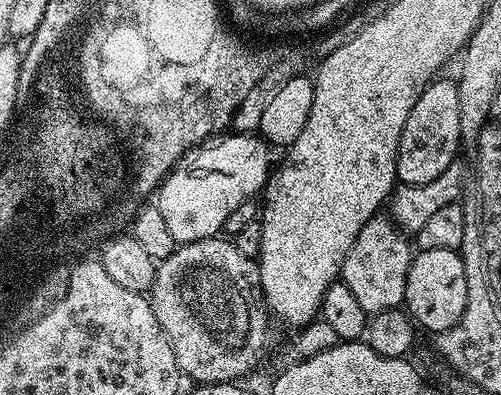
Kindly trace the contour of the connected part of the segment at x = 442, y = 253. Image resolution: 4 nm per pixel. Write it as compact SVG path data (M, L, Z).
M419 249L412 256L409 275L405 279L403 305L420 330L428 329L431 335L444 333L461 319L467 302L467 276L463 258L453 249L429 251Z

